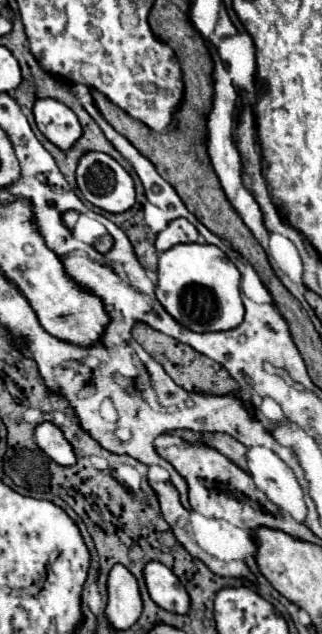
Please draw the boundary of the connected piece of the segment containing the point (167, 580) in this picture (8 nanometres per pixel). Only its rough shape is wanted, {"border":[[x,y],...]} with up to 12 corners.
{"border":[[161,562],[145,566],[153,602],[167,612],[187,614],[189,594]]}

